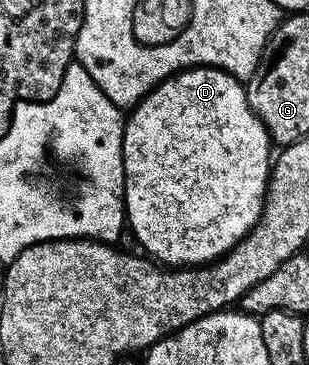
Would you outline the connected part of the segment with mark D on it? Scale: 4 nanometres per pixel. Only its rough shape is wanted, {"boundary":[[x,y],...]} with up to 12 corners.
{"boundary":[[187,66],[129,109],[126,222],[212,264],[256,226],[270,131]]}

